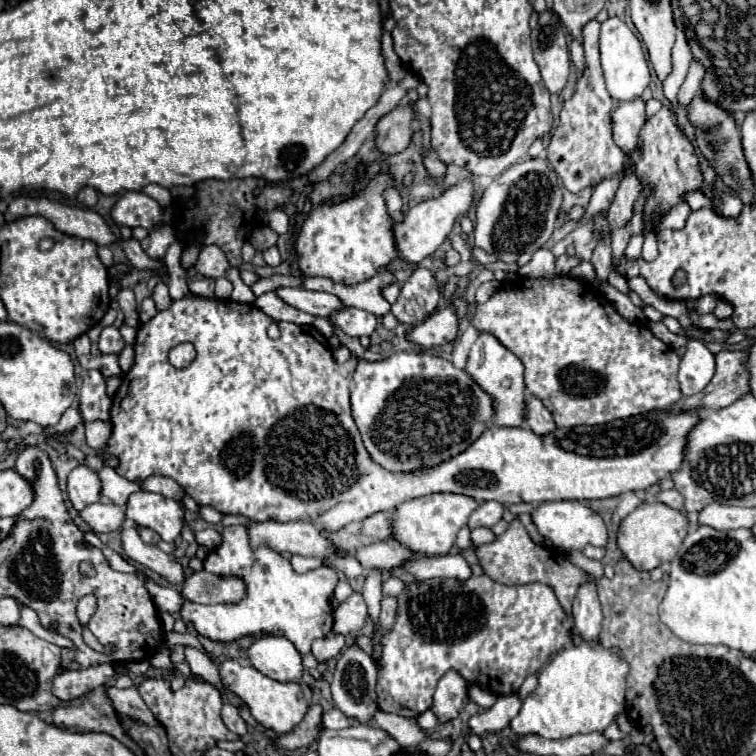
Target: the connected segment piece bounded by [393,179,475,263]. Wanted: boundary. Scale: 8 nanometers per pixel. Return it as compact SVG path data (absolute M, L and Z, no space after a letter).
M469 179L457 181L455 185L447 187L439 197L435 199L427 199L421 201L419 205L411 207L405 213L405 221L403 223L395 223L395 241L397 241L397 249L399 255L403 259L407 259L409 263L419 263L423 261L427 255L433 255L435 249L447 239L447 235L451 233L453 225L457 219L461 219L463 215L467 215L471 211L475 203L473 197L473 183Z

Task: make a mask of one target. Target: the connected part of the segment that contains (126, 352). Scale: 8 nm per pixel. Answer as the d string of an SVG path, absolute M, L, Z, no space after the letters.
M125 345L123 351L121 351L121 355L119 355L119 367L121 367L123 373L127 373L127 371L131 369L133 359L135 359L135 351L133 351L133 347L131 347L131 345Z

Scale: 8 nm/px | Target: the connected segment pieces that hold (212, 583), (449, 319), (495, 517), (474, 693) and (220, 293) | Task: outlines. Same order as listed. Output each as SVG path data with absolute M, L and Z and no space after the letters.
M197 571L185 579L181 593L193 603L237 603L245 593L245 585L237 577Z
M447 305L409 331L409 341L423 347L439 347L457 339L459 315L455 305Z
M483 501L469 517L469 527L493 527L503 517L503 505L497 501Z
M479 685L471 687L471 701L473 701L473 703L477 703L477 705L489 709L489 707L495 705L495 699L497 699L495 693L491 693L491 691L487 691L487 689L479 687Z
M221 277L221 283L215 283L215 297L217 299L229 299L231 291L233 291L233 285L229 279Z

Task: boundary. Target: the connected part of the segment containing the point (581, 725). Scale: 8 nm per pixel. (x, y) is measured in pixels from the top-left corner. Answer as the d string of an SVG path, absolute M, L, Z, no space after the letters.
M583 641L579 647L559 651L541 671L537 689L521 699L519 713L511 719L509 729L511 733L525 737L525 735L539 735L545 739L565 739L575 733L593 733L605 731L613 717L625 709L625 675L627 663L619 657L617 649L605 649L601 643L587 643Z

